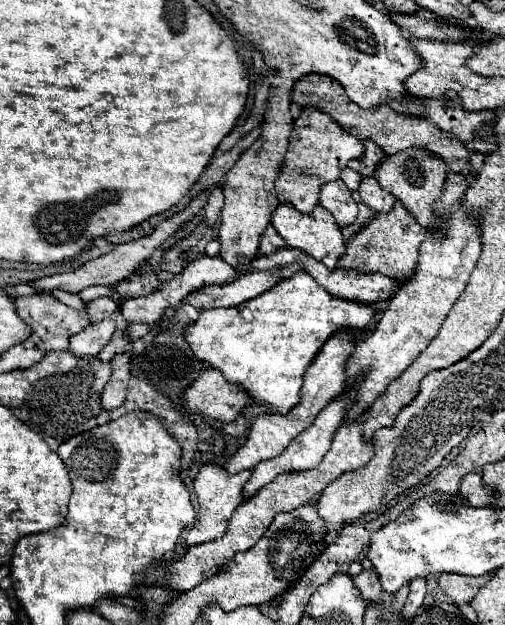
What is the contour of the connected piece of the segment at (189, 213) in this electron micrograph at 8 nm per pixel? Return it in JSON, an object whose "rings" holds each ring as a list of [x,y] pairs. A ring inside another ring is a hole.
{"rings":[[[203,191],[203,193],[199,193],[197,197],[193,197],[185,209],[181,209],[179,213],[175,213],[171,219],[163,219],[163,221],[159,223],[159,227],[157,227],[149,237],[143,237],[143,239],[139,239],[139,241],[131,241],[131,243],[115,245],[111,253],[101,255],[101,257],[97,257],[97,259],[93,259],[93,261],[81,265],[79,269],[75,269],[75,271],[71,271],[71,273],[59,273],[59,275],[43,277],[43,279],[33,281],[31,285],[37,287],[39,291],[63,289],[63,291],[79,293],[81,289],[91,287],[91,285],[115,285],[117,281],[125,281],[125,277],[131,277],[131,275],[133,275],[133,273],[135,273],[135,271],[137,271],[137,269],[139,269],[139,267],[141,267],[141,265],[143,265],[143,263],[153,255],[153,251],[155,251],[161,243],[165,243],[171,235],[175,235],[177,231],[181,231],[181,227],[183,227],[185,223],[189,223],[189,221],[191,221],[191,219],[193,219],[201,209],[203,209],[203,205],[205,205],[205,201],[207,201],[207,195],[209,195],[209,193]]]}

